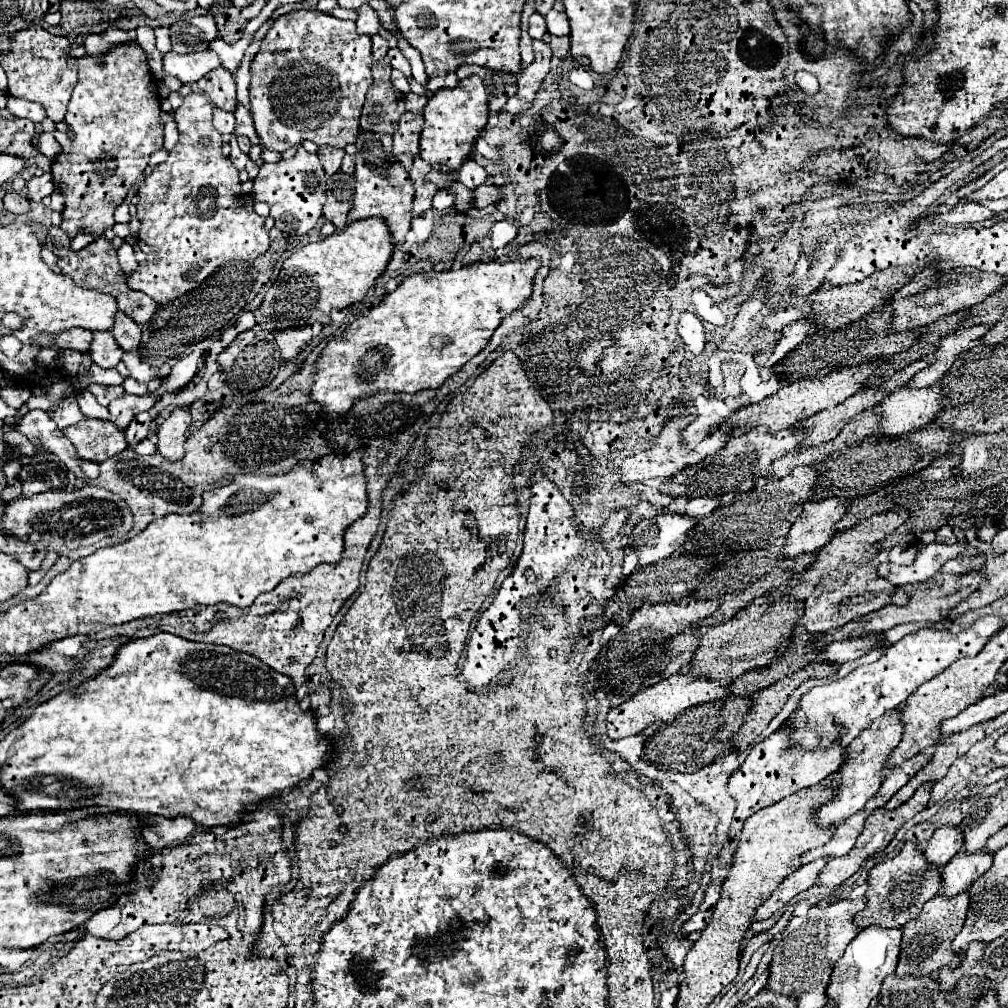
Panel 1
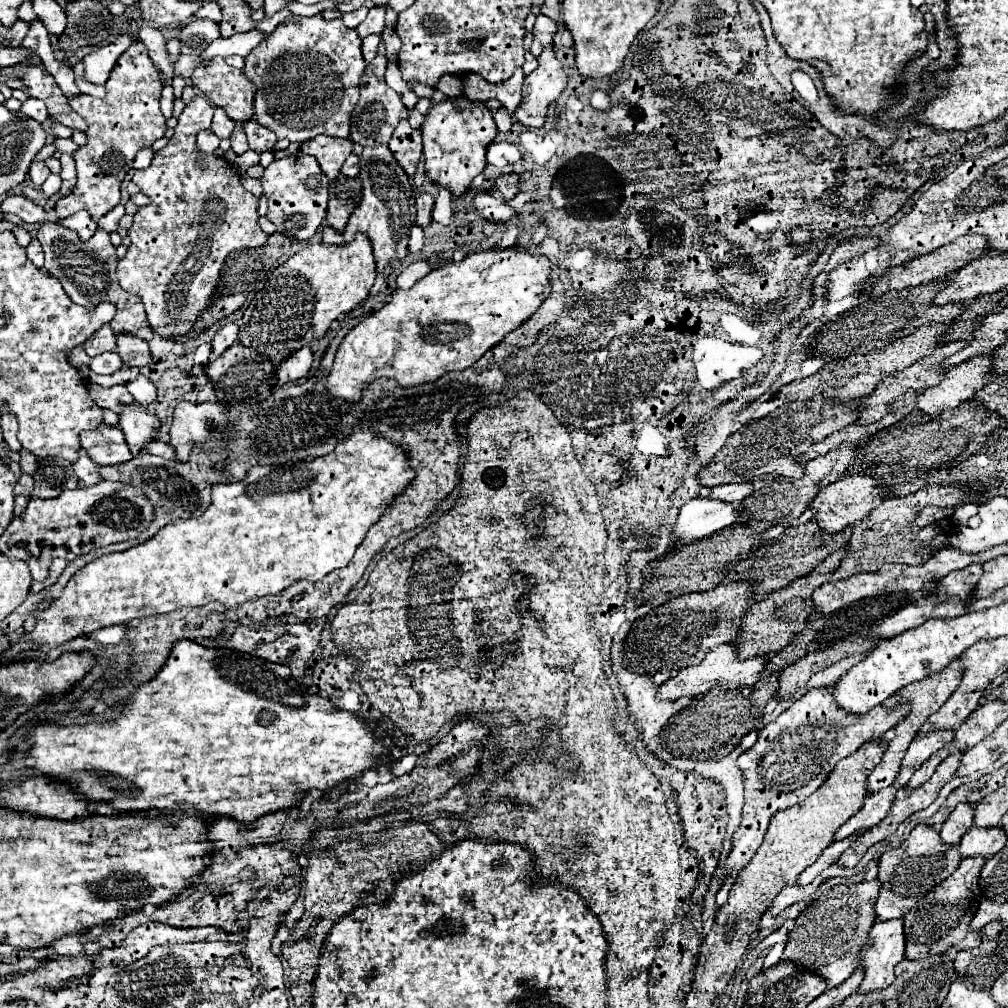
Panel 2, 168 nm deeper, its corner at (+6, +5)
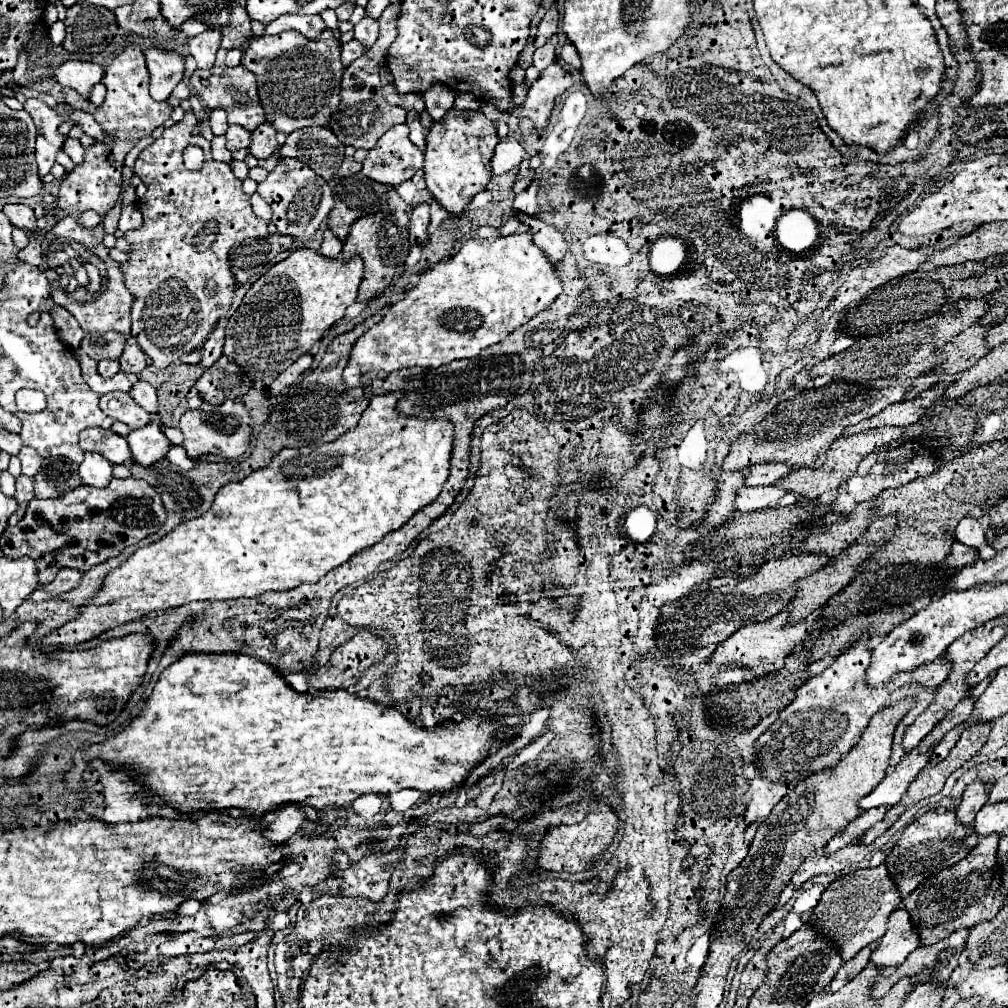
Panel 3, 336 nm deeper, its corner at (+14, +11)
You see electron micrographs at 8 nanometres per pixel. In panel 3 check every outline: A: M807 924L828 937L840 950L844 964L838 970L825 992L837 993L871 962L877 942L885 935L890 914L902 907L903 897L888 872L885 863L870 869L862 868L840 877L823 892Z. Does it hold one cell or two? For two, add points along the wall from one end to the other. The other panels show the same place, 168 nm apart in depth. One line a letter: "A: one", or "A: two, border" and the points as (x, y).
A: two, border (876, 942), (874, 941), (864, 946), (850, 959), (844, 961)

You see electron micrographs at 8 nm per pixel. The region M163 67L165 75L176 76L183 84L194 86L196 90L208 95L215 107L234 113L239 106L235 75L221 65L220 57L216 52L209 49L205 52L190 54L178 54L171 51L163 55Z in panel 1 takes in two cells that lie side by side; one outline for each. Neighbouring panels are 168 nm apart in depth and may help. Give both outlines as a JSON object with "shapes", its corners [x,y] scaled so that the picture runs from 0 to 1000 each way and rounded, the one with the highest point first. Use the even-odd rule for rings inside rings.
{"shapes":[[[[167,52],[162,55],[162,66],[164,74],[175,75],[182,83],[192,85],[201,75],[218,66],[219,60],[214,52],[177,54]]],[[[221,64],[193,81],[192,87],[206,94],[211,104],[220,109],[232,112],[237,105],[233,74]]]]}

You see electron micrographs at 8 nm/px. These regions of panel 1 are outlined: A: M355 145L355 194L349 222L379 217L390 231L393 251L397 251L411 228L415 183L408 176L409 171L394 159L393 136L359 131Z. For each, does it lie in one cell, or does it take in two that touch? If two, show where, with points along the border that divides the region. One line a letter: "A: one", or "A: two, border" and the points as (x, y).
A: one

